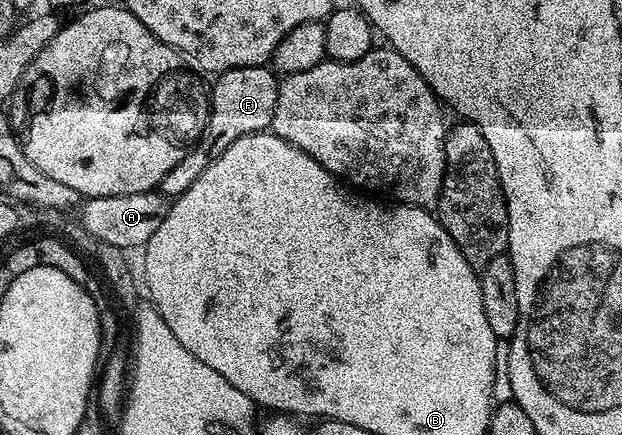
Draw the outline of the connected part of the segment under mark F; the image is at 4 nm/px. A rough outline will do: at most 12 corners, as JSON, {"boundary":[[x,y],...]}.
{"boundary":[[234,67],[210,89],[199,141],[162,175],[175,199],[242,135],[272,128],[280,81]]}

